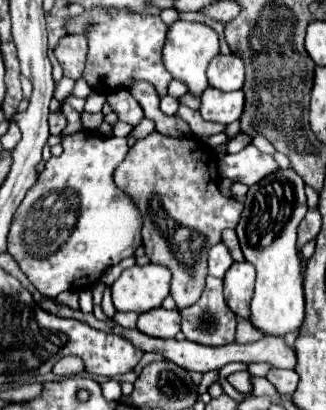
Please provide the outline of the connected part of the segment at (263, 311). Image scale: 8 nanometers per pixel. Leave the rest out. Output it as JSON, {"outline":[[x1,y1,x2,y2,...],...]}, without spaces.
{"outline":[[279,168,253,184,247,192,245,210,237,224,237,236,245,260,257,268,255,296,251,300,251,322,271,336,295,332,305,314,301,258,297,250,297,228,307,214,305,182,293,168]]}

